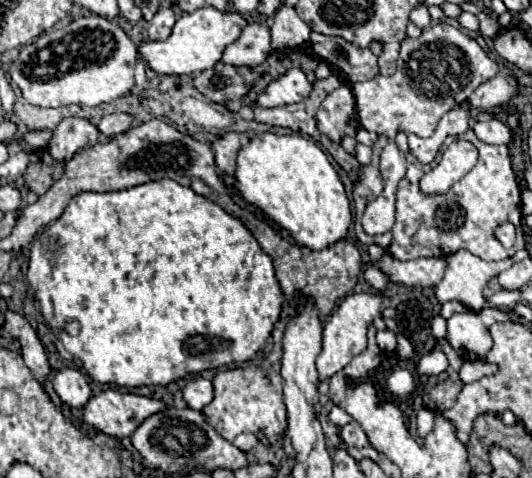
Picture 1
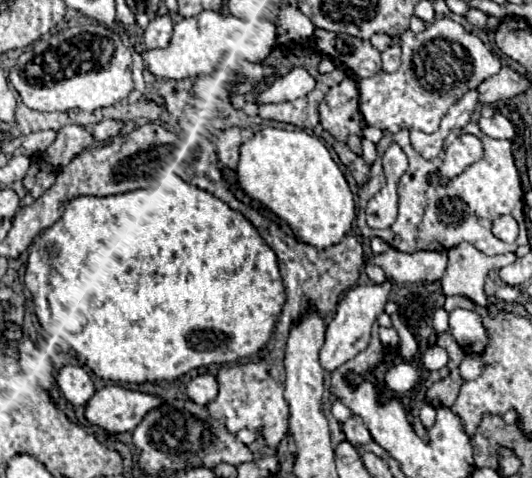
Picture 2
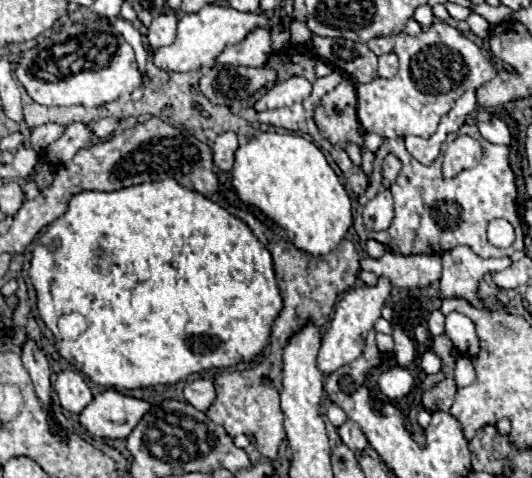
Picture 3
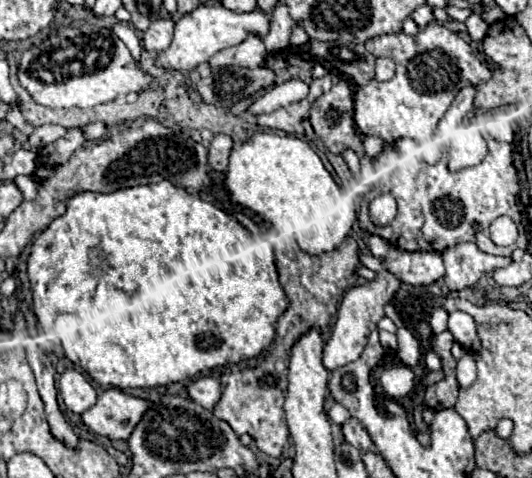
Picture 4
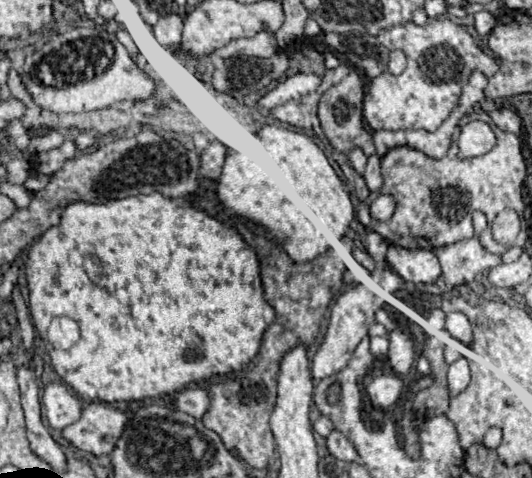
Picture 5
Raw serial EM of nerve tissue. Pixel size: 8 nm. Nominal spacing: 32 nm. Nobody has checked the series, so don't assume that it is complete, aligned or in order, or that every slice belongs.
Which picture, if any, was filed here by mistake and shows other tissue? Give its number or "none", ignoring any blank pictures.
none

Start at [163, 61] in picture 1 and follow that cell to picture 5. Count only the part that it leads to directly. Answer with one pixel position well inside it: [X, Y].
[218, 21]

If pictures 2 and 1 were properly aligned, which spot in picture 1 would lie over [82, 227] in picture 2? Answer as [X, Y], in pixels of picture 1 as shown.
[85, 222]

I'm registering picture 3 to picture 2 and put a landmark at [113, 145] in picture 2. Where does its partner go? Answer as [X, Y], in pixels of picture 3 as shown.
[116, 140]

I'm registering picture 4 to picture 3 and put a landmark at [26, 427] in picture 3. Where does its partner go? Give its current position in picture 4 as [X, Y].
[30, 425]

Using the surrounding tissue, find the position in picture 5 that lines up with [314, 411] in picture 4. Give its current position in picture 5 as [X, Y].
[299, 424]

